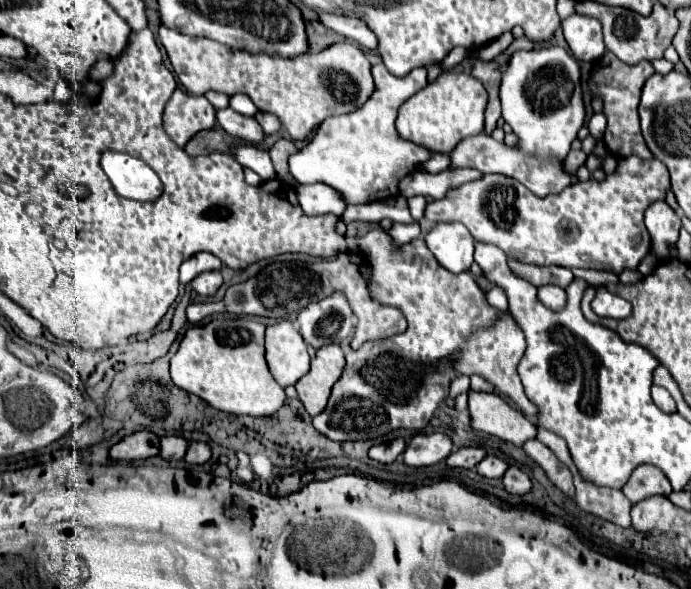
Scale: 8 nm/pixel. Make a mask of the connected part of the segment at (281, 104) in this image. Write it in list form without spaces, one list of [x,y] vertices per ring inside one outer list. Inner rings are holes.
[[[160,28],[158,38],[166,48],[174,74],[190,94],[206,94],[208,90],[234,96],[238,92],[250,96],[258,110],[276,114],[284,130],[294,140],[304,140],[316,130],[324,118],[350,114],[366,104],[374,90],[370,62],[364,52],[350,42],[332,44],[318,54],[300,54],[294,58],[250,54],[230,50],[210,38],[190,38],[180,32]],[[272,108],[284,108],[272,110]]]

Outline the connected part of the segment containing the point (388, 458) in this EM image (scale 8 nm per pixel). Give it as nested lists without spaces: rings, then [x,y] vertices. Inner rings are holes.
[[[398,438],[398,440],[392,440],[390,444],[380,444],[380,446],[372,446],[370,448],[370,458],[376,460],[376,462],[382,462],[382,464],[392,464],[400,452],[404,452],[404,440]]]

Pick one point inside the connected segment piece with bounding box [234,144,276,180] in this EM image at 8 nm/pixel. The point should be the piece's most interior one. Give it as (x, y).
(258, 160)

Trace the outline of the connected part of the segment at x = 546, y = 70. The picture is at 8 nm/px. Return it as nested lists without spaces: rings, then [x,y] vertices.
[[[546,46],[540,50],[518,50],[512,54],[500,82],[500,104],[506,100],[506,116],[502,116],[520,138],[516,148],[500,144],[492,138],[462,140],[450,152],[450,170],[476,168],[484,174],[502,174],[518,180],[530,192],[544,198],[562,192],[574,184],[562,162],[584,122],[584,102],[580,88],[578,62],[564,48]]]

